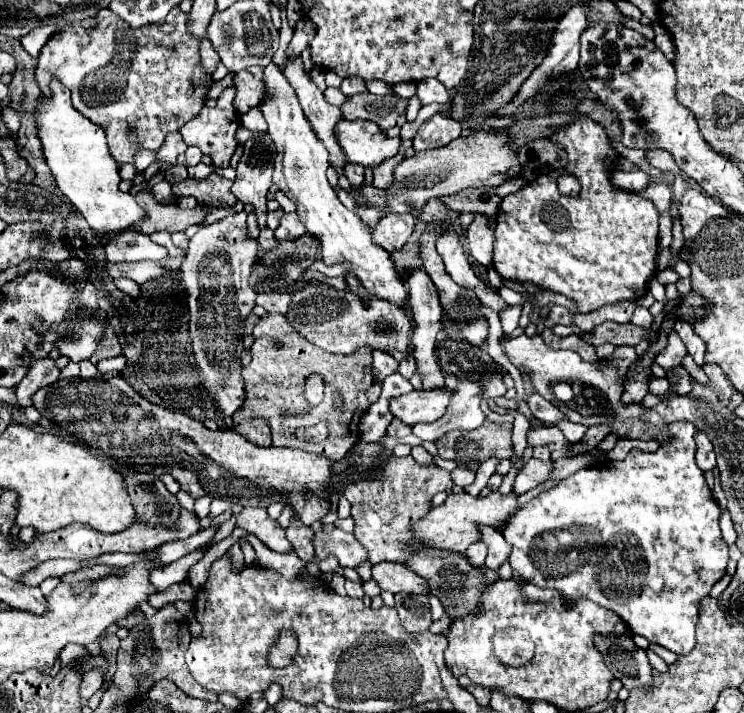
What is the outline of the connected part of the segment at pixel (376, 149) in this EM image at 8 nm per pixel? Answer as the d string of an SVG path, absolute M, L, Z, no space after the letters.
M340 119L334 135L346 159L360 165L378 165L386 157L396 155L400 147L400 137L386 137L378 125L362 119Z

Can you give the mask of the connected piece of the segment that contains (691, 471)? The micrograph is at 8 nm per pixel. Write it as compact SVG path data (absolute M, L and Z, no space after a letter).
M688 421L670 423L668 425L668 441L662 443L656 453L644 453L644 451L632 449L624 461L602 461L600 465L586 467L586 469L570 475L568 479L562 479L552 491L538 495L526 507L518 509L510 517L510 521L506 523L506 529L504 529L506 541L512 543L512 553L510 553L508 561L514 569L514 573L522 581L534 583L536 587L556 589L558 593L562 593L566 607L572 607L574 603L578 603L578 599L590 599L590 601L598 603L600 607L614 611L620 619L624 619L624 623L630 627L630 633L642 635L650 643L658 643L658 645L674 651L676 655L688 655L696 643L694 633L696 633L696 625L698 625L698 601L706 595L706 589L712 589L714 583L726 573L726 563L728 563L728 545L722 539L722 533L718 527L720 507L712 499L712 493L710 493L706 479L704 479L704 473L696 465L696 459L694 459L694 455L696 455L694 433L696 433L696 427Z

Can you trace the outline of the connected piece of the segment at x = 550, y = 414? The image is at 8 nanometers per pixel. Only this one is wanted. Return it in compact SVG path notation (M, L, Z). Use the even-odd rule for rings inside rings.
M532 393L532 399L530 399L530 403L532 405L528 405L530 407L530 411L534 413L534 417L536 419L540 419L540 421L546 421L546 423L556 423L556 421L560 421L564 415L562 415L562 411L558 409L558 407L554 407L552 403L548 403L546 399L542 399L542 395L538 395L538 393Z

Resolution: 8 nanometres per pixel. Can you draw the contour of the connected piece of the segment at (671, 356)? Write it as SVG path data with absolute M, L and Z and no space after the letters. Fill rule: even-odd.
M672 331L672 333L668 335L668 345L666 345L666 349L656 355L656 363L662 365L664 369L672 369L672 367L676 367L676 365L682 363L684 353L686 353L684 343L680 341L678 333Z

